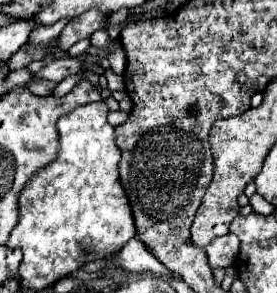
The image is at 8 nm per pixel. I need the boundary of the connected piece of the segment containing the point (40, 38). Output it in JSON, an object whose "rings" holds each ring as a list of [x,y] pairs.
{"rings":[[[62,19],[62,21],[54,23],[54,25],[50,25],[50,27],[36,25],[34,31],[30,33],[30,39],[28,39],[28,41],[30,41],[32,45],[44,45],[44,47],[48,47],[48,45],[54,43],[54,39],[60,35],[60,31],[62,31],[62,27],[64,27],[66,23],[68,23],[68,21]]]}

